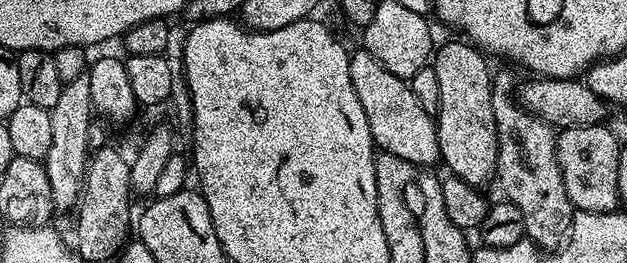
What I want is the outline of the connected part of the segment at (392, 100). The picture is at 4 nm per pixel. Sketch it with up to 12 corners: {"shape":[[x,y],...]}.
{"shape":[[362,46],[350,82],[372,143],[421,166],[440,160],[436,122],[411,83]]}

